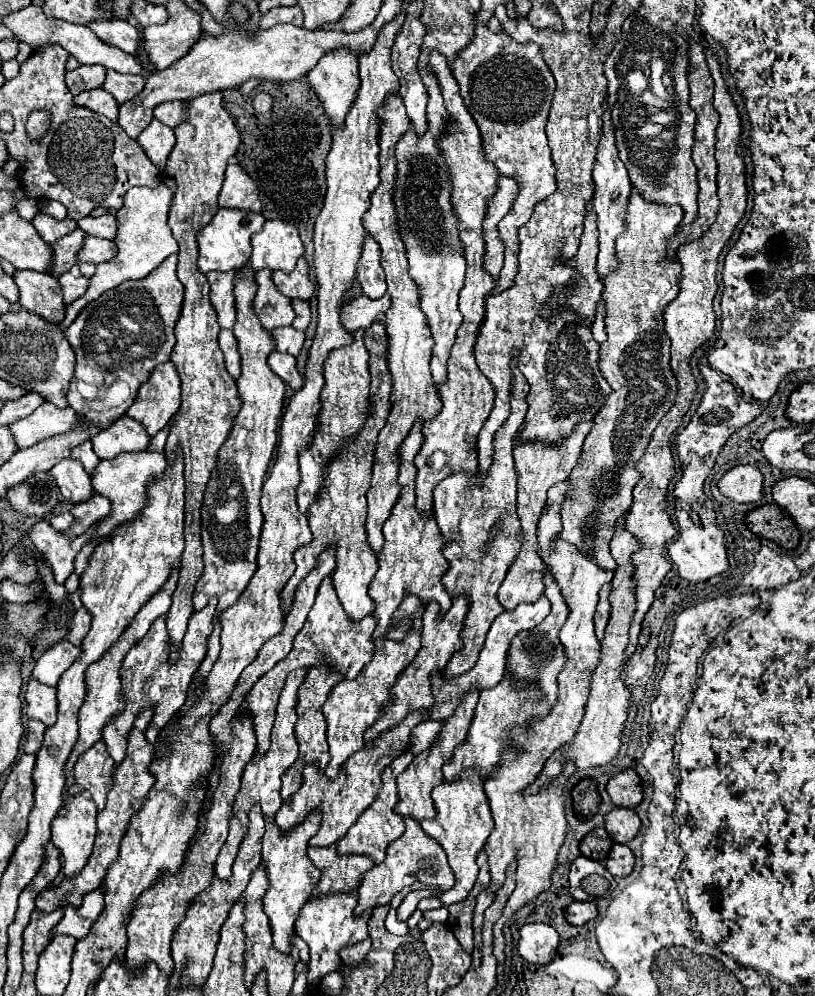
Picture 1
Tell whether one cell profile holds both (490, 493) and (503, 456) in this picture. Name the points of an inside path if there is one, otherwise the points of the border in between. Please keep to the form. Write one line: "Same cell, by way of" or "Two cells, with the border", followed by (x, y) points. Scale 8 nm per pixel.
Same cell, by way of (498, 477)

